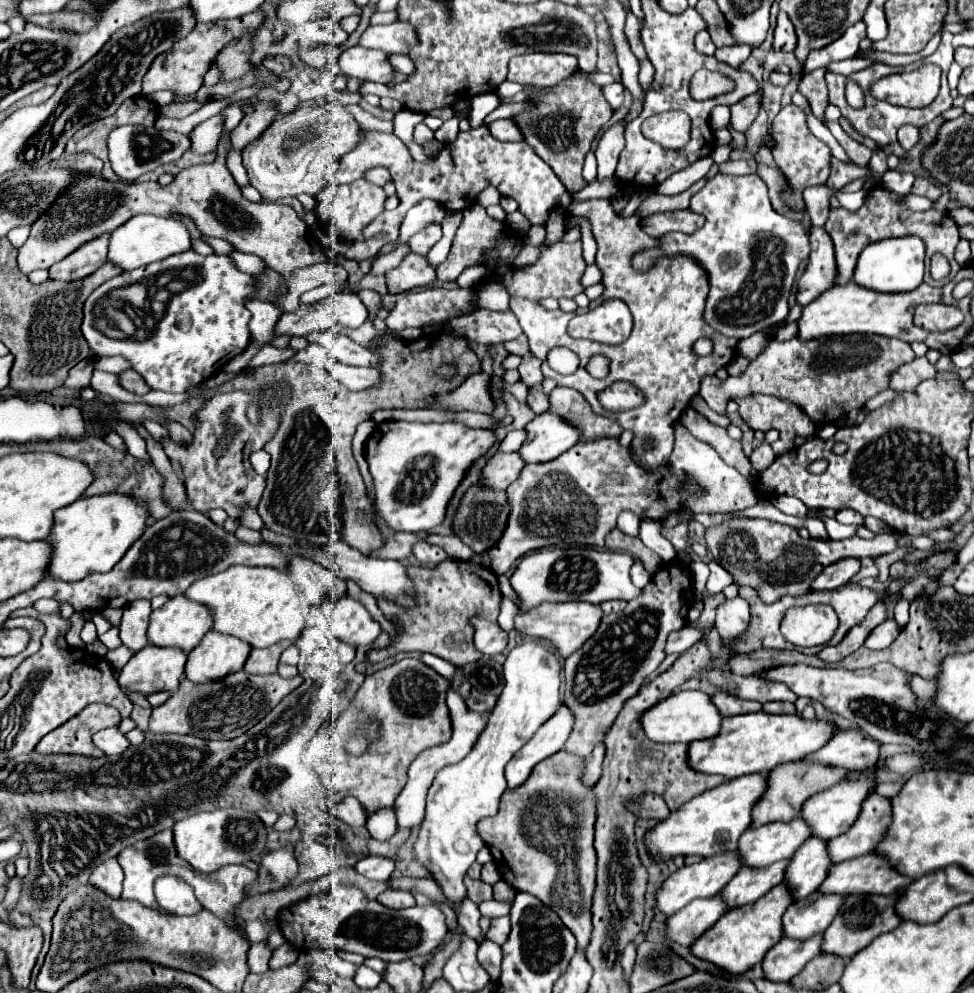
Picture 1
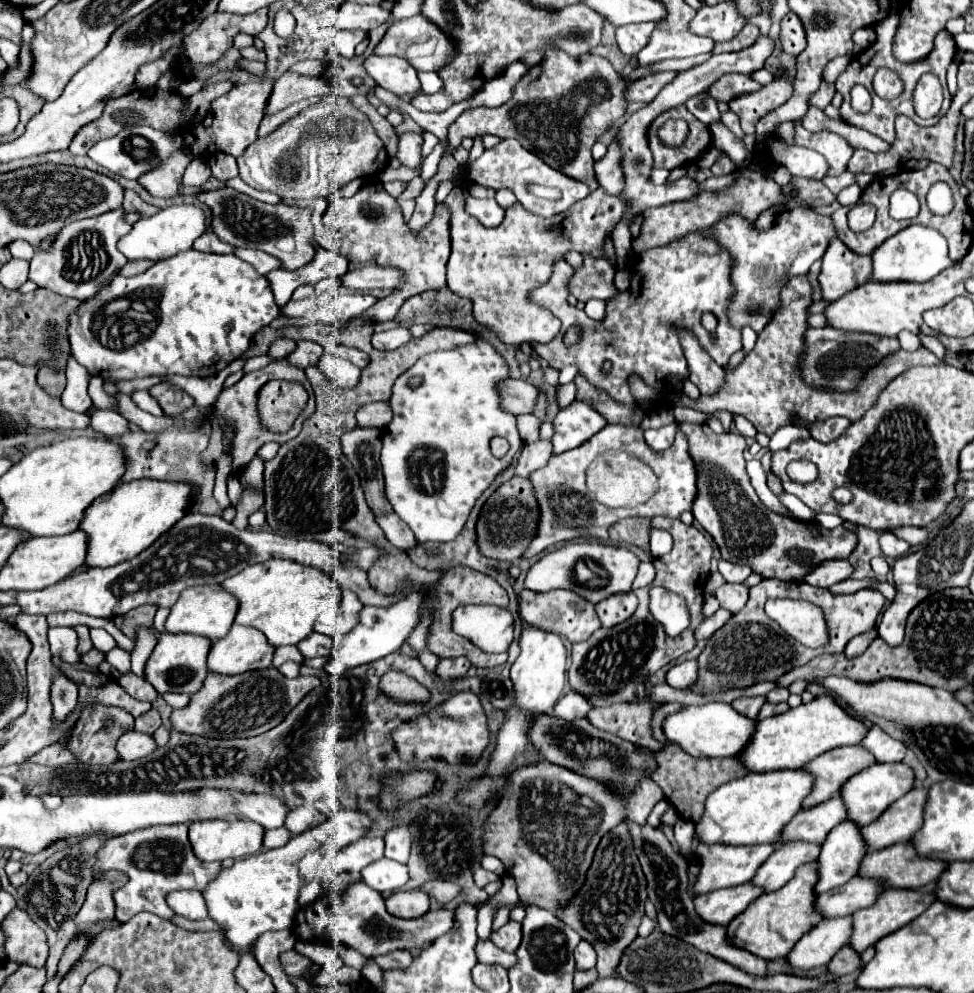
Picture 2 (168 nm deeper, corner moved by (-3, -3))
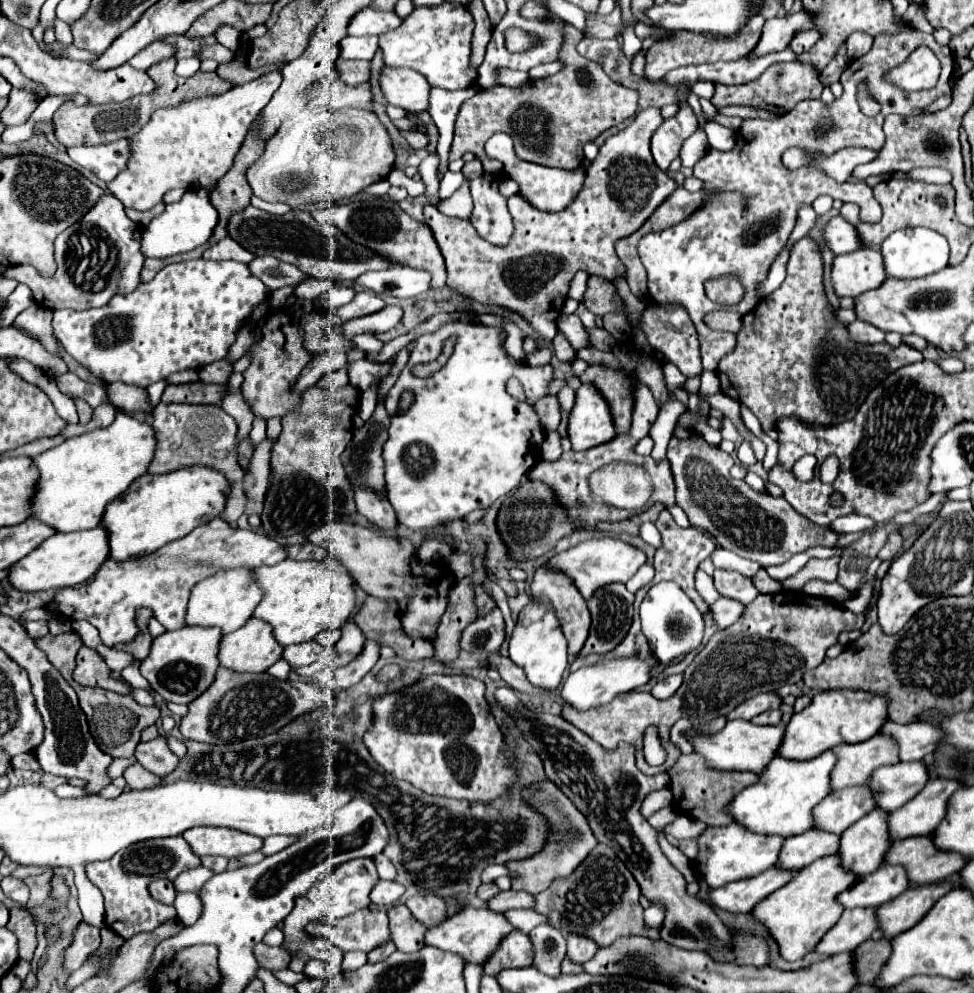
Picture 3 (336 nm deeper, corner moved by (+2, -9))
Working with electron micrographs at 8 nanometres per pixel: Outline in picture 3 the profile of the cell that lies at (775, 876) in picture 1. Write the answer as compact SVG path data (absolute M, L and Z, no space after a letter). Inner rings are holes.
M807 830L805 834L797 834L793 838L787 838L779 860L775 864L777 870L801 870L803 866L809 866L817 858L835 854L839 846L839 836L819 830Z

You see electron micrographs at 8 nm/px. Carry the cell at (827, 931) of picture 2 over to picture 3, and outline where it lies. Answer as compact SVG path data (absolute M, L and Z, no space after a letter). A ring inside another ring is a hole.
M873 908L845 910L839 922L815 946L815 952L821 956L849 952L861 942L869 940L875 930L877 930L877 922L873 918Z

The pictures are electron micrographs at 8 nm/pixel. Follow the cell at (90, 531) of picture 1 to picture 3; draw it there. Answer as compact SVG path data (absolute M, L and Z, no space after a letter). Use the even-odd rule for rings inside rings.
M191 466L163 476L145 474L137 478L121 500L113 500L101 518L101 526L109 530L109 560L123 562L141 558L165 546L171 540L183 538L195 526L217 518L225 506L227 480L223 474L205 468Z

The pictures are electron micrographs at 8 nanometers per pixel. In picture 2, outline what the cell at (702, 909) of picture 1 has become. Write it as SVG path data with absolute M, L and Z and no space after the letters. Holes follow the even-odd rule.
M750 884L708 892L694 898L696 912L710 924L730 924L740 912L748 908L752 900L756 900L760 894L764 894L764 888Z

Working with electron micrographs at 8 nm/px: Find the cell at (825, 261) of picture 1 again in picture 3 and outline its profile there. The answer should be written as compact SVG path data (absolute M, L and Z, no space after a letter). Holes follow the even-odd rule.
M855 250L849 254L839 254L833 258L831 286L839 298L863 294L865 290L877 288L885 280L881 274L881 254L879 250Z

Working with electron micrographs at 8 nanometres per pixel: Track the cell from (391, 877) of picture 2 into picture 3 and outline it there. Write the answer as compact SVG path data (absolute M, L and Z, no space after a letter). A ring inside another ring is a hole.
M379 880L371 890L371 902L377 906L391 906L395 904L405 892L405 886L397 880Z

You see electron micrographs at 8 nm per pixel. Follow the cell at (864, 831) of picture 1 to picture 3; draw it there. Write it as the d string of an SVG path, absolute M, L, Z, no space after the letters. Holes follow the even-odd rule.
M941 778L929 780L915 798L901 806L901 810L889 814L887 822L891 842L911 836L933 834L933 830L945 816L945 804L949 796L957 788L957 782L945 782Z

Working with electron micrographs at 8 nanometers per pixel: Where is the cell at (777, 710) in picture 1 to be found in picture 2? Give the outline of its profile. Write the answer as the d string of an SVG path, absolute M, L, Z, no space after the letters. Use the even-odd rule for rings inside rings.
M766 702L766 704L762 706L760 714L758 714L758 720L770 718L770 716L774 716L774 714L782 714L782 712L786 712L788 708L790 708L788 704L770 704L770 702Z

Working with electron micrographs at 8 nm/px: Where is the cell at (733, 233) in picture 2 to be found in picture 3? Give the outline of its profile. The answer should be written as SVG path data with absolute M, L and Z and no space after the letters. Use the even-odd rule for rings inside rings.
M835 216L825 224L823 238L833 254L845 254L863 248L861 242L857 242L857 230L853 230L853 226L849 226L849 222L845 222L841 216Z

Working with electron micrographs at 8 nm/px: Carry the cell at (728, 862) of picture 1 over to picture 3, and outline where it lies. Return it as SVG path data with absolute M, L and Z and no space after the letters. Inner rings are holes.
M729 824L729 826L707 828L703 834L699 834L697 846L699 846L699 854L695 860L697 870L701 878L707 882L707 886L713 890L729 882L753 878L771 868L773 862L777 862L783 838L763 838L757 834L749 834L749 830L741 830L741 826L737 824Z

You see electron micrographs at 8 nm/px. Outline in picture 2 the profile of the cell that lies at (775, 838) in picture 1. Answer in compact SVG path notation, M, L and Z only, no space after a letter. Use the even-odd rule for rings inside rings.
M834 796L814 808L800 810L790 824L782 830L780 844L786 840L808 840L808 842L824 842L828 832L848 818L846 804L840 796Z

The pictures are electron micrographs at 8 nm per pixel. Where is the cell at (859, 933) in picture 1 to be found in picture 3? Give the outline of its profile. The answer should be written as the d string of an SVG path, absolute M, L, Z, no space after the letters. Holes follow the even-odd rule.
M947 882L929 884L929 886L909 886L897 898L881 904L875 910L875 914L877 914L879 930L883 932L883 938L895 938L897 934L909 930L949 890L951 890L951 884Z

